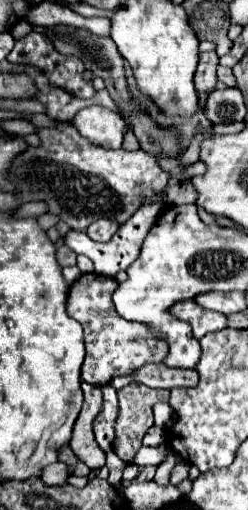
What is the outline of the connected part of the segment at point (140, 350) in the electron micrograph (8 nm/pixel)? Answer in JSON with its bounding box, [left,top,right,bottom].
[68,275,166,387]

